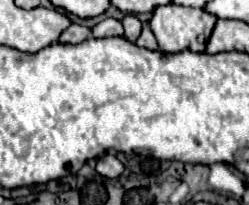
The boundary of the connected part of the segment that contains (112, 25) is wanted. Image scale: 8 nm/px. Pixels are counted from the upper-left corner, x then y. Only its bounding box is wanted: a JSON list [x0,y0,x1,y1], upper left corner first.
[92,19,124,37]

